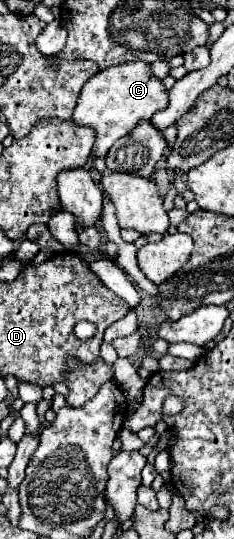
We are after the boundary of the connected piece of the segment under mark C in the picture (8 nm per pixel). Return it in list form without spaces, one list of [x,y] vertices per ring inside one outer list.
[[[128,62],[100,70],[84,84],[72,120],[76,124],[92,126],[96,130],[94,154],[104,158],[118,138],[126,136],[140,120],[148,120],[156,110],[164,110],[168,102],[168,90],[162,80],[152,74],[150,64]]]

